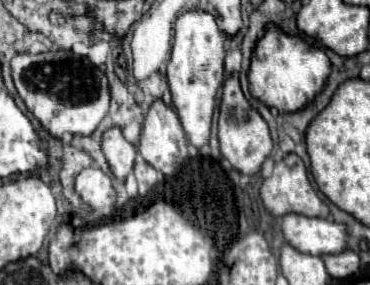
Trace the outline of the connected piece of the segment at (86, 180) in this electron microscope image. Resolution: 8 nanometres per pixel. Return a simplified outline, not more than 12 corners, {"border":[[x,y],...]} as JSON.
{"border":[[99,167],[75,177],[75,193],[91,209],[115,203],[111,177]]}

